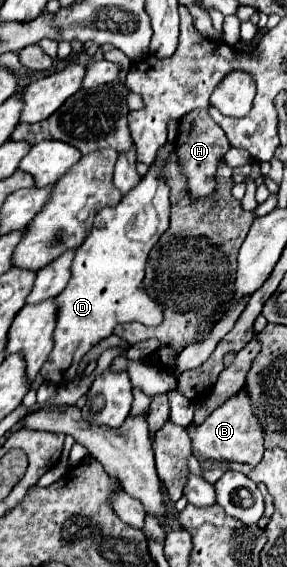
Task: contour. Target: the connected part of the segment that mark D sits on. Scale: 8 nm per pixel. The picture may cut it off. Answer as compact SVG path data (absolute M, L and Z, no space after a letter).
M166 142L162 150L158 150L156 162L148 168L148 174L140 184L128 192L118 206L104 208L96 214L94 228L78 248L72 262L72 278L58 296L58 324L54 330L56 344L40 370L44 382L52 382L56 386L72 382L86 352L100 340L112 336L118 324L138 320L146 326L158 326L162 322L162 308L144 294L142 280L148 252L168 228L170 186L160 172L172 150L174 144Z

